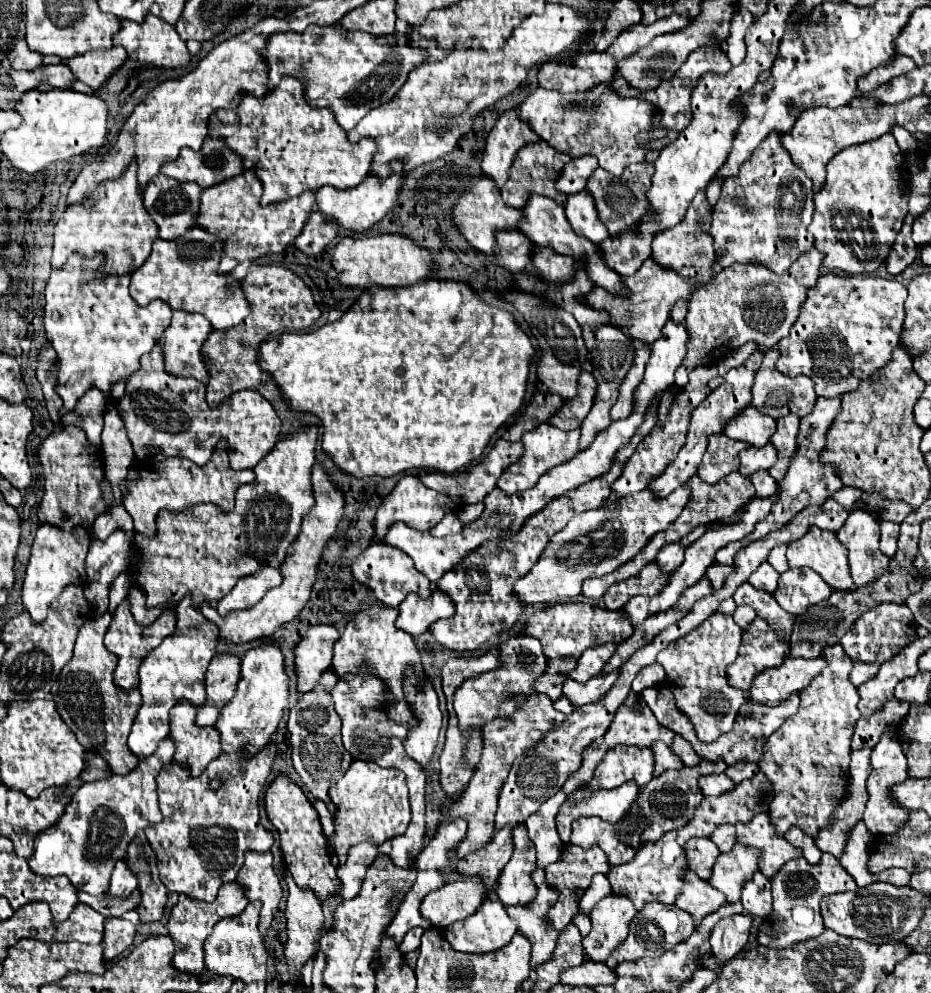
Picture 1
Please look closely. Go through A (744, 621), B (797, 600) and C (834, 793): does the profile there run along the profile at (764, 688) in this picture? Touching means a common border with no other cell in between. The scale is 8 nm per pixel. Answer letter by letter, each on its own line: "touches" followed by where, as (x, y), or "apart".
A: apart
B: apart
C: touches (817, 674)

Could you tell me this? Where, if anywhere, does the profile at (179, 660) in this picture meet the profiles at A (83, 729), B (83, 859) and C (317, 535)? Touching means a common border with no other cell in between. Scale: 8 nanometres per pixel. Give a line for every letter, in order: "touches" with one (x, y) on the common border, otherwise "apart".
A: touches (131, 727)
B: touches (155, 750)
C: touches (208, 620)

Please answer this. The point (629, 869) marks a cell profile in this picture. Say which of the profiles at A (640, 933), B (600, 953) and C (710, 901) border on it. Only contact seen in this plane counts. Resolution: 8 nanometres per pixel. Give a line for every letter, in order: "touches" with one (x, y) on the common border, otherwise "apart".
A: touches (656, 901)
B: touches (627, 897)
C: touches (681, 886)

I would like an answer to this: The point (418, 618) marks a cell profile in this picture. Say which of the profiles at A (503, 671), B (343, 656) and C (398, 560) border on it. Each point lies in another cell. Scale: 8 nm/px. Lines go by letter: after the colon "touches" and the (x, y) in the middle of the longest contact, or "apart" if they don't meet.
A: apart
B: touches (398, 627)
C: touches (416, 596)

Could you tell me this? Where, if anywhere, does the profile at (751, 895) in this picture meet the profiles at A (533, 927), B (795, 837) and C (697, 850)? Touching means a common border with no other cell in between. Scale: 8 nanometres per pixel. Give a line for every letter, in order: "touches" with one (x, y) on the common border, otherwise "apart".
A: apart
B: apart
C: apart

